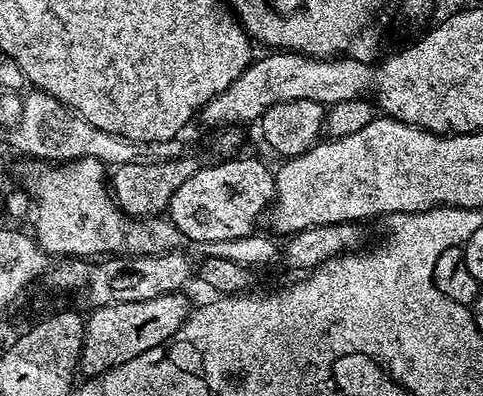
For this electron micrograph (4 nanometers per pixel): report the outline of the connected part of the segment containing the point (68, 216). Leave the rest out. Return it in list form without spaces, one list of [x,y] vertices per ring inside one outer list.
[[[76,158],[73,162],[66,164],[44,164],[39,160],[31,160],[26,163],[28,166],[23,170],[23,186],[22,189],[29,195],[30,201],[33,203],[33,214],[35,210],[35,230],[33,229],[33,237],[39,243],[39,247],[44,250],[47,255],[55,256],[55,254],[63,254],[59,256],[74,256],[84,260],[95,260],[100,256],[138,256],[141,254],[167,254],[171,250],[178,250],[184,245],[185,239],[179,230],[175,227],[175,223],[163,216],[156,216],[146,220],[132,220],[128,215],[119,209],[118,202],[113,197],[112,187],[109,185],[109,174],[103,163],[95,158]]]

